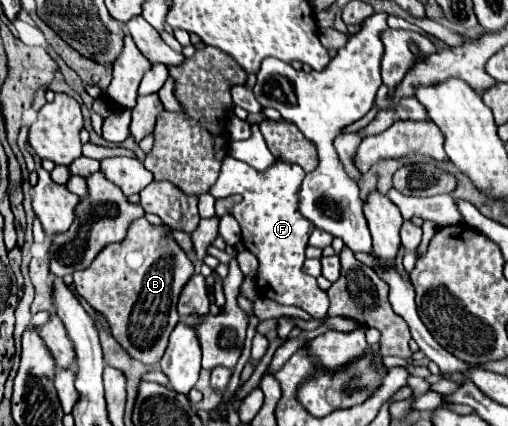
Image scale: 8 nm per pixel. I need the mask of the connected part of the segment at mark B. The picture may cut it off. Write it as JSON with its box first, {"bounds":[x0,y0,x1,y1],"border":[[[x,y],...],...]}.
{"bounds":[73,218,193,364],"border":[[[139,218],[129,226],[127,238],[109,244],[87,270],[73,274],[75,292],[105,314],[113,338],[139,362],[157,364],[167,348],[169,334],[179,322],[177,298],[193,274],[193,262],[175,242],[171,228],[153,226]]]}

